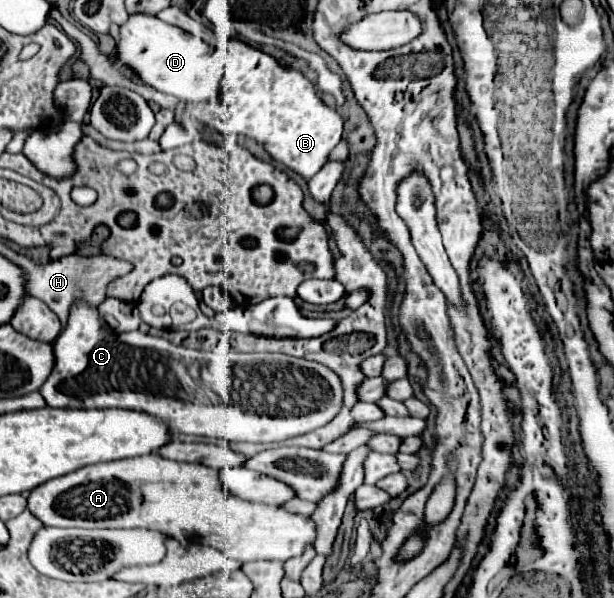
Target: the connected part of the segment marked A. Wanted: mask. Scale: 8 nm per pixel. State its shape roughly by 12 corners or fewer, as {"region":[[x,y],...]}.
{"region":[[154,453],[30,491],[52,527],[188,531],[240,563],[286,561],[310,517],[224,495]]}

